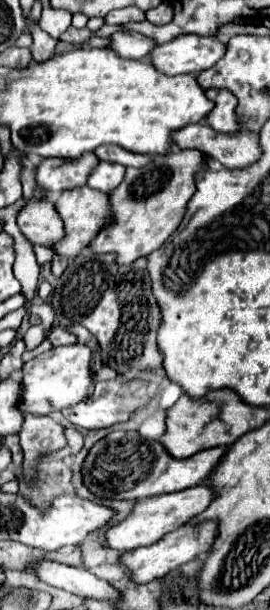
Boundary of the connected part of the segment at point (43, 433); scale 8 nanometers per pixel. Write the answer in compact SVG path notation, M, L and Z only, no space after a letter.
M24 415L24 425L20 435L20 445L24 451L24 475L34 477L34 467L38 465L38 455L62 449L66 445L64 429L50 417Z

